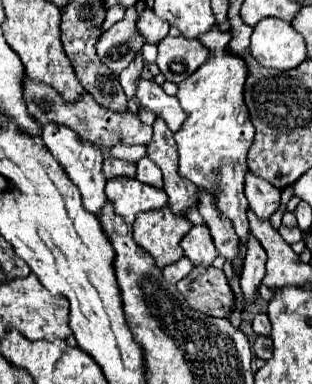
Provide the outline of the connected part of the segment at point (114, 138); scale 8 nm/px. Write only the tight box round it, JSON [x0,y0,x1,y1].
[26,78,152,148]

